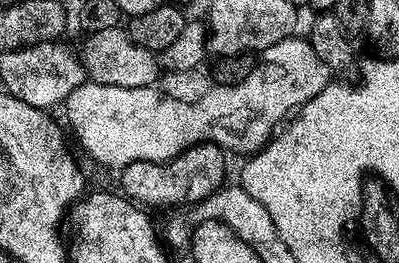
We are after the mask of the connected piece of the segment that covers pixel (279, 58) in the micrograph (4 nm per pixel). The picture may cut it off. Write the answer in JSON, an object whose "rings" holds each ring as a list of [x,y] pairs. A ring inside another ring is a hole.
{"rings":[[[298,34],[268,46],[257,60],[258,65],[243,80],[210,88],[194,101],[161,96],[154,86],[132,89],[87,82],[68,94],[65,123],[70,123],[85,150],[98,163],[115,170],[141,160],[165,164],[185,148],[203,142],[216,144],[230,154],[253,154],[265,148],[275,129],[303,104],[316,98],[332,80],[331,71],[316,56],[309,39],[301,40]]]}

